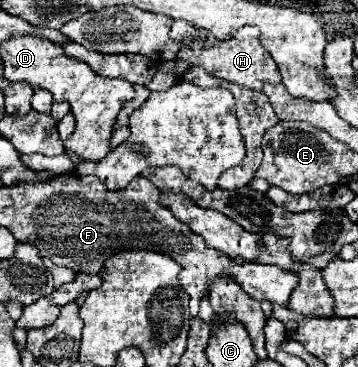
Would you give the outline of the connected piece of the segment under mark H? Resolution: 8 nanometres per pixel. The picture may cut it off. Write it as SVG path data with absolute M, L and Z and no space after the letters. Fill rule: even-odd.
M176 19L174 25L172 25L170 35L174 39L178 37L176 35L178 29L184 31L180 37L186 37L186 35L192 37L192 41L182 43L182 47L176 55L178 59L182 59L190 65L198 65L218 79L226 79L226 81L232 81L232 83L238 83L238 85L244 85L244 87L256 89L256 91L260 91L264 83L272 83L272 85L280 83L280 71L278 71L274 59L270 57L270 53L262 47L262 43L258 39L258 35L260 35L258 27L240 27L238 31L232 33L230 39L224 39L224 41L218 41L212 35L206 35L206 33L202 35L194 25L190 25L182 19Z

